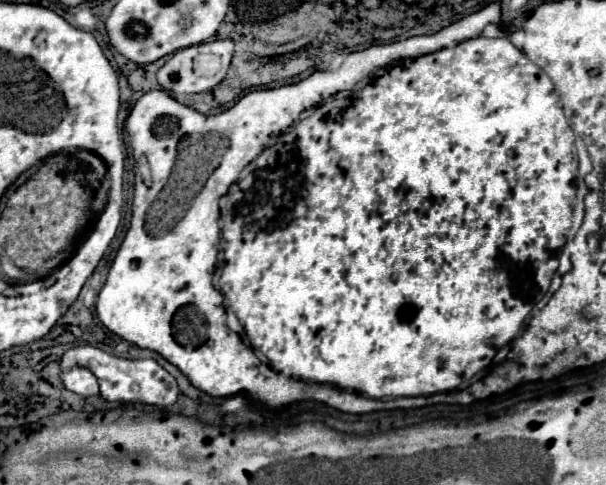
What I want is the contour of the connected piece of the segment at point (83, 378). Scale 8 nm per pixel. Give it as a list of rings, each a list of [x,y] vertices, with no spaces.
[[[76,366],[76,368],[68,370],[68,374],[62,374],[62,382],[68,390],[72,390],[76,394],[82,394],[82,396],[98,394],[96,376],[90,370],[84,370],[84,368]]]

